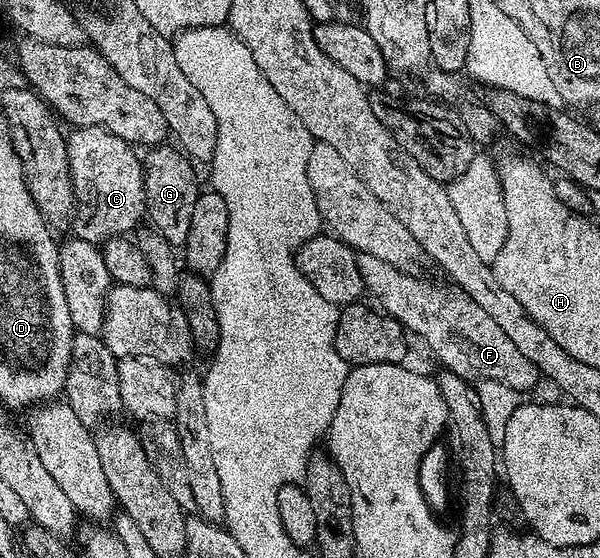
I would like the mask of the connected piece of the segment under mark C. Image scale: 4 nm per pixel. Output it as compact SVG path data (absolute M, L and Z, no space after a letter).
M83 125L72 132L65 143L73 194L77 196L72 236L100 246L112 237L132 234L146 216L145 167L138 150L103 127Z

